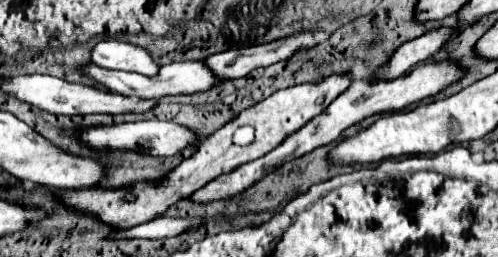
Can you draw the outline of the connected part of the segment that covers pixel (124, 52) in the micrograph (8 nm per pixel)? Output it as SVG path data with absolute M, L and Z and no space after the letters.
M102 40L92 48L90 58L94 64L108 68L108 70L138 72L146 76L158 74L158 66L150 58L150 54L144 48L128 44L128 42Z

